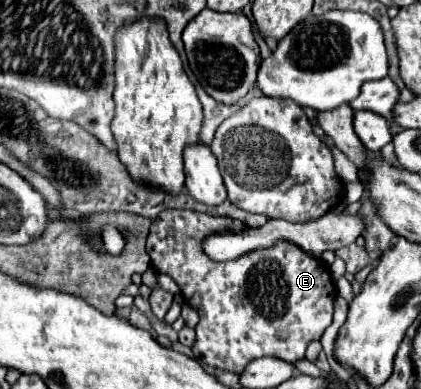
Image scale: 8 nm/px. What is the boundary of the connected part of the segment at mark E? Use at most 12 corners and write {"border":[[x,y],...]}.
{"border":[[164,209],[146,251],[198,315],[194,357],[288,363],[332,323],[328,265],[290,241],[224,263],[232,217]]}

